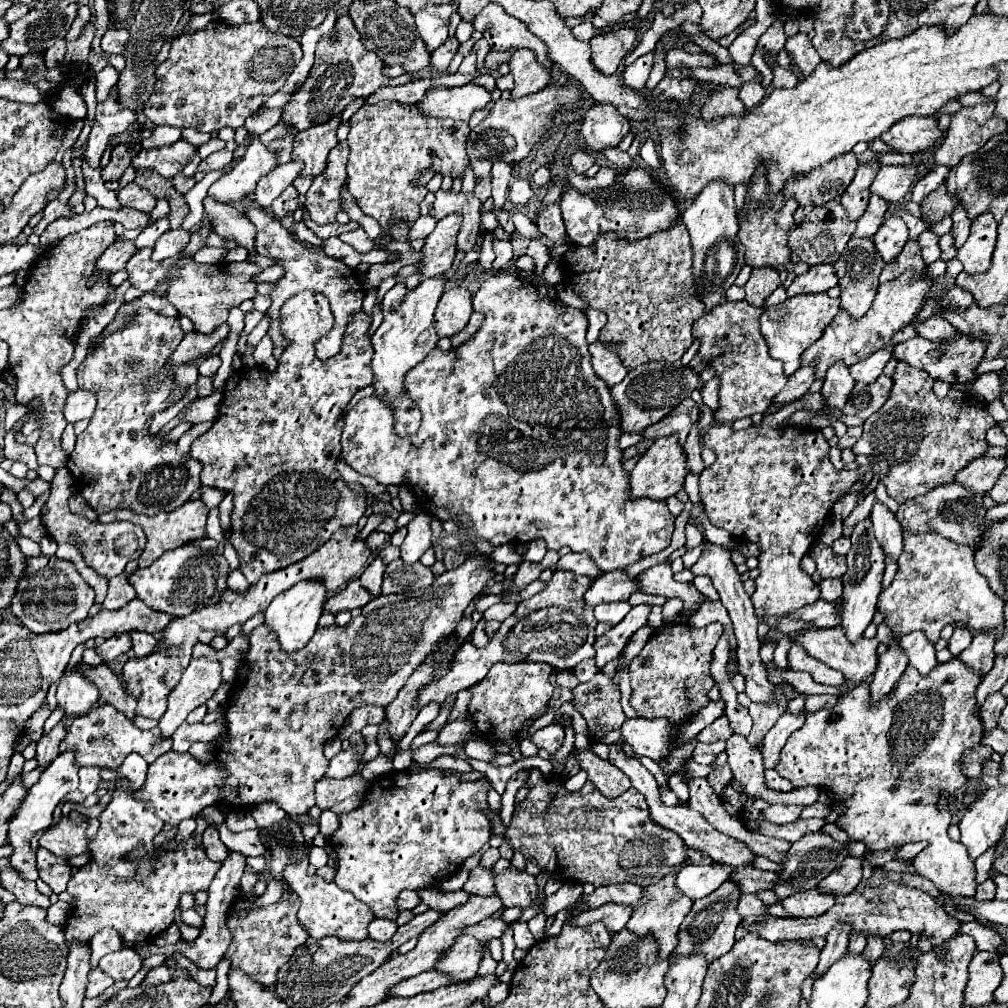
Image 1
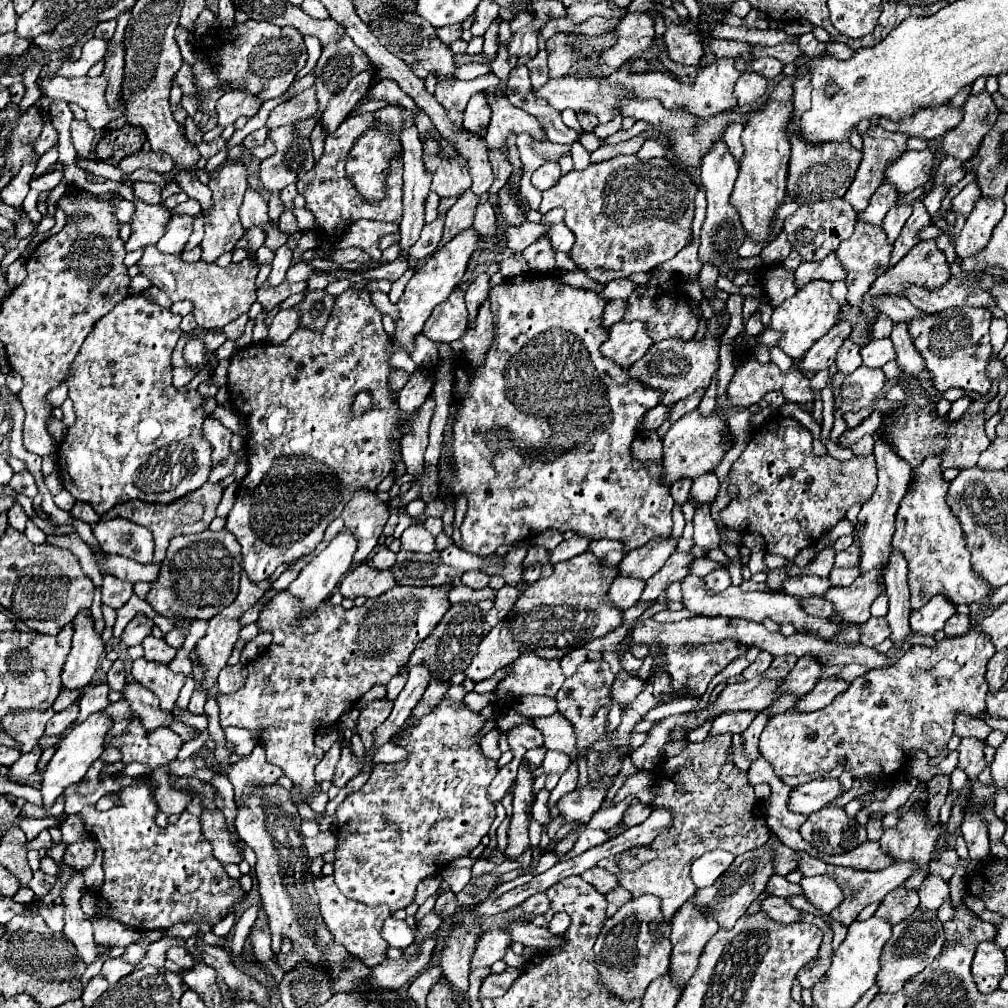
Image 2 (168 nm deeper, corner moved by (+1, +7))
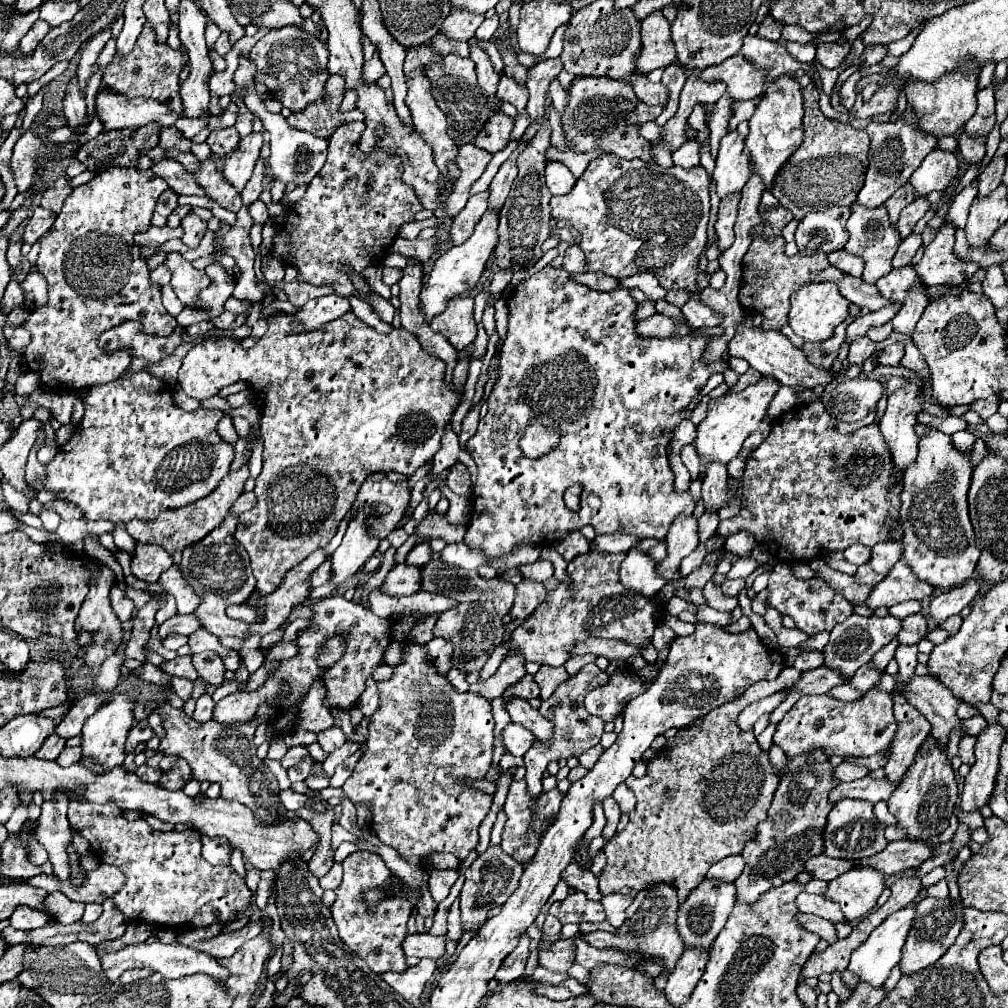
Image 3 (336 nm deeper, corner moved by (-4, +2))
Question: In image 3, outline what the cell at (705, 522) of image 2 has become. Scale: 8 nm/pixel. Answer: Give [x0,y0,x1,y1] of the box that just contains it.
[702,463,734,509]

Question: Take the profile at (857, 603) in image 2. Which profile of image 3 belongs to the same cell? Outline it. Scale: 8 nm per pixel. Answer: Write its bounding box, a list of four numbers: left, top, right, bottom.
[866,561,934,609]

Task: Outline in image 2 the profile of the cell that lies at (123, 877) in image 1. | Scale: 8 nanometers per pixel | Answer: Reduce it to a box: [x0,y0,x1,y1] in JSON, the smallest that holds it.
[81,776,243,932]

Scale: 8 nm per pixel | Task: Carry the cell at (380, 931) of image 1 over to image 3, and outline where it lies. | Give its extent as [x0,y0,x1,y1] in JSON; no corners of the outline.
[404,933,446,961]

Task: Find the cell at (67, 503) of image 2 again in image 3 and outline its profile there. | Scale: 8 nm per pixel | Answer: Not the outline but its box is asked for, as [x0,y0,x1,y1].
[38,509,60,531]

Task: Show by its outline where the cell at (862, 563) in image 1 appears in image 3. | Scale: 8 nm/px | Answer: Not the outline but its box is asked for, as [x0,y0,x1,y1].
[880,377,922,471]

